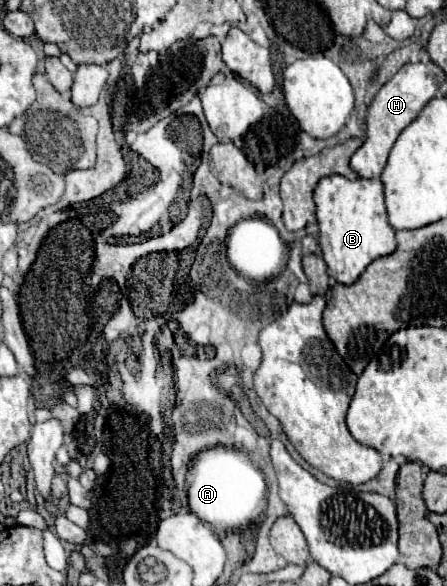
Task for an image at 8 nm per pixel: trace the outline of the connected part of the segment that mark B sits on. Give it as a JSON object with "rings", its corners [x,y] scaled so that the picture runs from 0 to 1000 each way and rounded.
{"rings":[[[736,299],[714,309],[700,329],[714,377],[714,418],[736,469],[767,486],[785,486],[848,439],[875,435],[888,425],[884,394],[866,377],[857,312],[852,305],[776,305],[767,299]]]}

